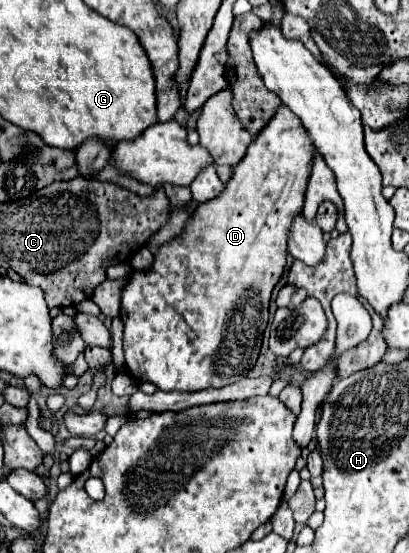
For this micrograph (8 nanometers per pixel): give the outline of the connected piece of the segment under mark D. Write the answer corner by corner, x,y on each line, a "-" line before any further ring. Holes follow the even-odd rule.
284,106
278,108
276,116
268,122
268,126
258,134
258,138
250,144
246,156
236,164
234,168
234,174
226,186
226,190
206,202
206,204
200,204
192,216
192,222
188,222
186,230
182,232
180,238
164,244
160,248
160,252
156,254
154,258
154,266
150,272
140,272
136,270
130,278
130,282
126,284
124,292
122,292
122,308
120,308
120,320
124,322
124,356
126,356
126,370
128,374
136,380
136,382
152,382
158,390
166,390
166,392
172,392
172,390
180,390
180,392
200,392
200,390
206,390
206,388
220,388
220,386
226,386
226,384
232,384
236,382
238,378
244,378
248,376
248,372
254,368
256,360
258,360
258,354
260,354
260,346
262,346
262,332
268,324
268,302
270,302
270,294
272,294
272,288
274,284
278,282
284,266
286,266
286,234
288,234
288,228
290,228
290,222
292,218
302,210
302,204
304,204
304,190
306,190
306,184
308,184
308,176
310,176
310,162
312,162
312,152
314,152
314,146
312,146
312,140
308,138
306,130
302,128
300,124
300,118
290,112
290,110
284,110
-
244,302
252,302
252,308
254,310
242,310
244,308
-
178,318
184,320
186,326
178,326

